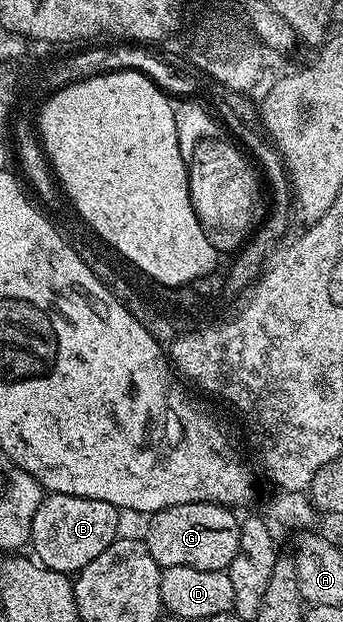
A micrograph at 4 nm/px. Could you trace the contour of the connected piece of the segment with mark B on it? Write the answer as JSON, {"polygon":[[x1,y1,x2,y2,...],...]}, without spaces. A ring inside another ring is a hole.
{"polygon":[[47,494,40,509,36,509,36,517,32,517,29,546,34,547,33,558,53,571,82,571,88,561,100,557,100,553,104,553,104,549,108,549,108,545,119,538,118,515,120,516,119,508,108,501,75,495]]}

